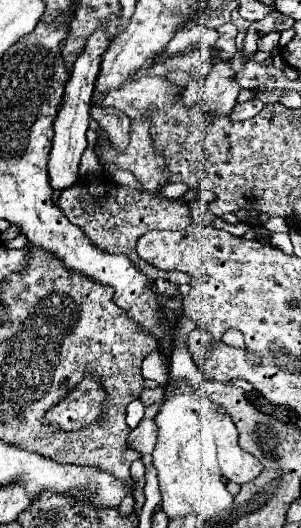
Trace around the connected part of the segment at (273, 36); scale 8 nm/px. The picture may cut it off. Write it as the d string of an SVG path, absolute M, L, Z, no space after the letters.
M270 32L258 40L258 50L274 50L278 46L280 32Z

